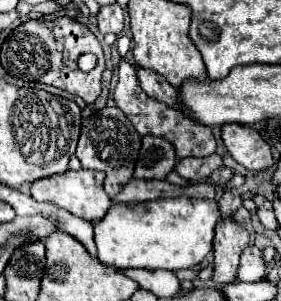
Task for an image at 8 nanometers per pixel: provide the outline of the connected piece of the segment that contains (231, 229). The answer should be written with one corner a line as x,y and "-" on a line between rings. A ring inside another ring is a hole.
225,219
217,225
215,241
213,241
213,253
215,253
215,271
213,281
215,283
233,283
237,281
237,269
239,269
239,257
243,249
249,243
249,233
233,219

